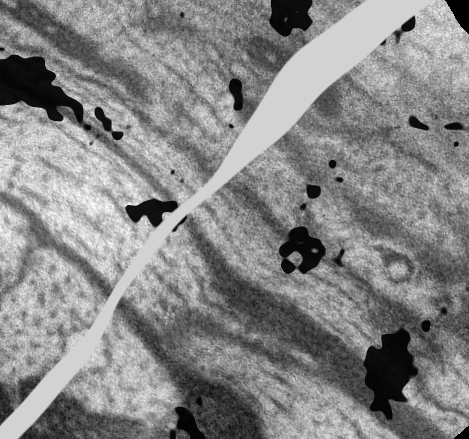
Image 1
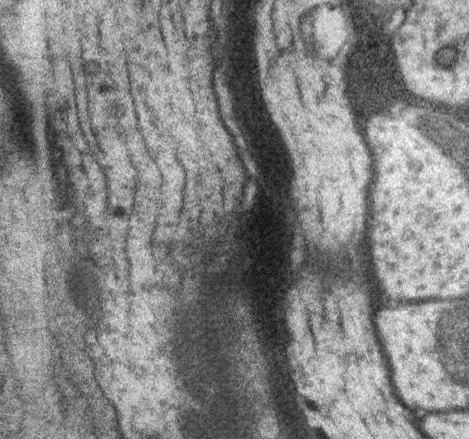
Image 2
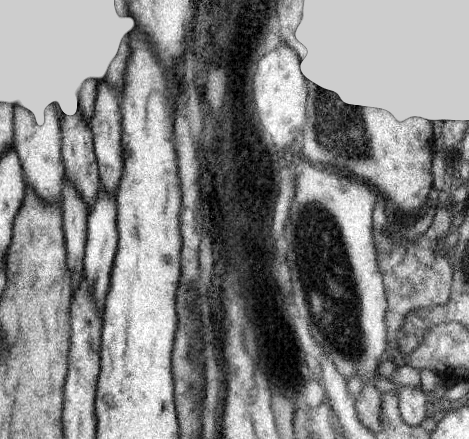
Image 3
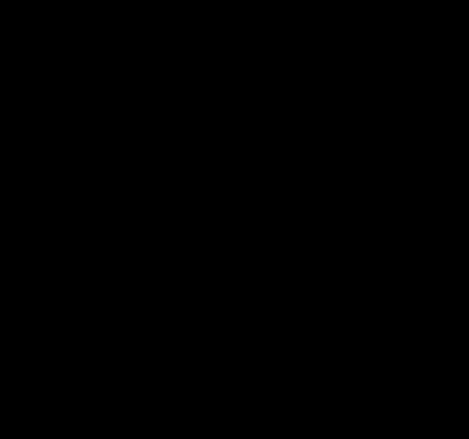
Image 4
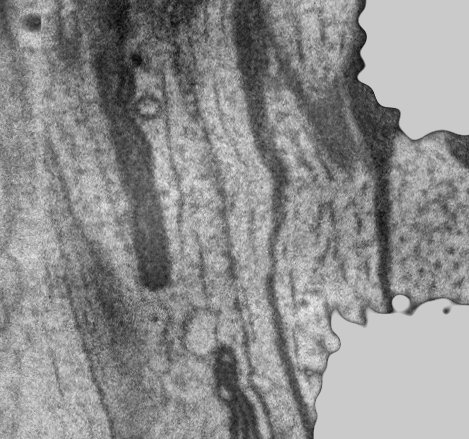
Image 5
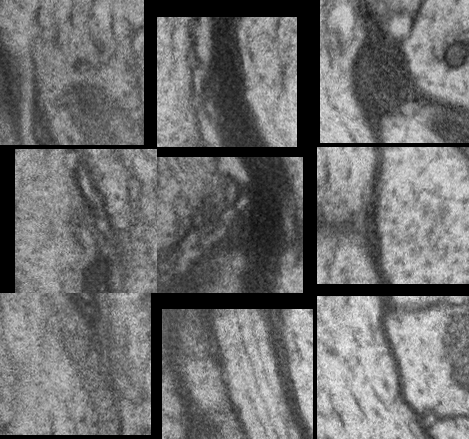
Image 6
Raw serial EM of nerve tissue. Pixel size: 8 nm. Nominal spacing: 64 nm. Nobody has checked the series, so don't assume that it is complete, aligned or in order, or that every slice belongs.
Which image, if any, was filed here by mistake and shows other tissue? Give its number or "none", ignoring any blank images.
3

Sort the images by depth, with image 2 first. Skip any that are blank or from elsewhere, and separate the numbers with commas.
2, 6, 1, 5

